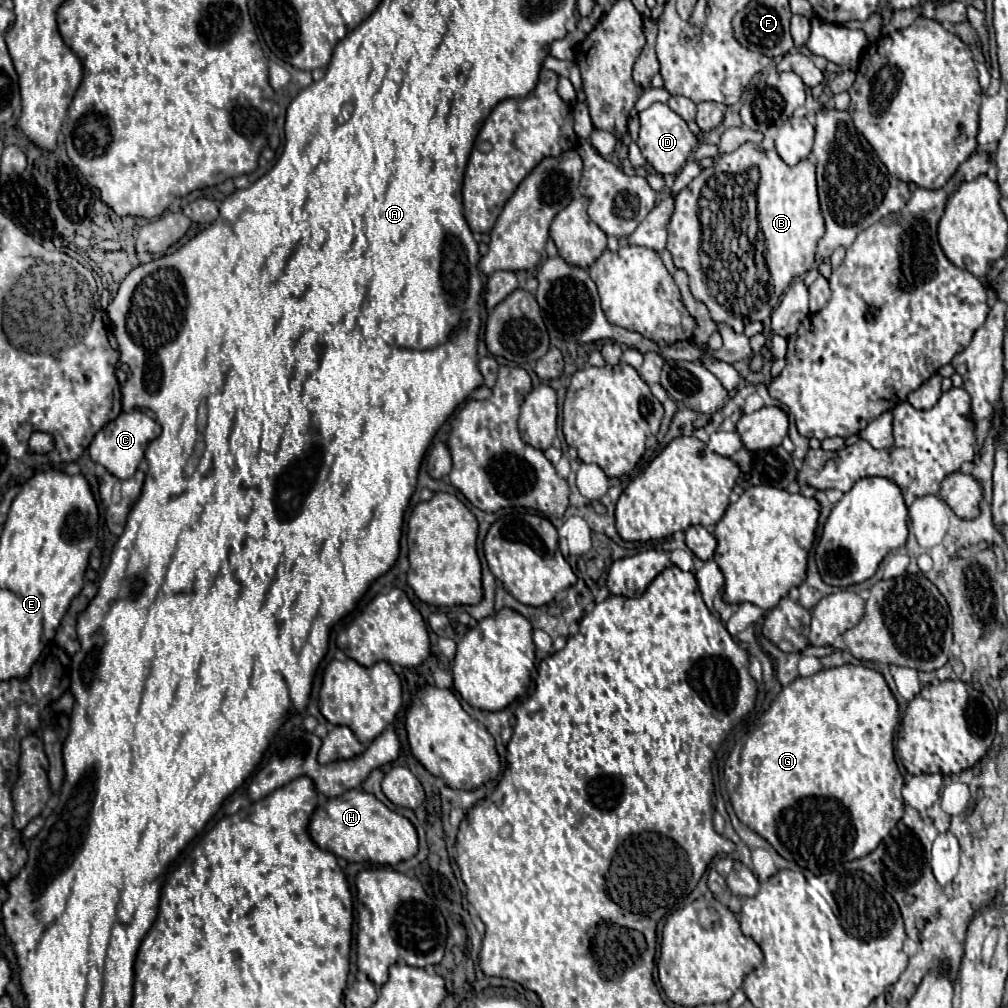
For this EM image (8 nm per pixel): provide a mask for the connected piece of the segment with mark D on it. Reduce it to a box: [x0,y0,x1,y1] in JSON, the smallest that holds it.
[638,102,698,176]

